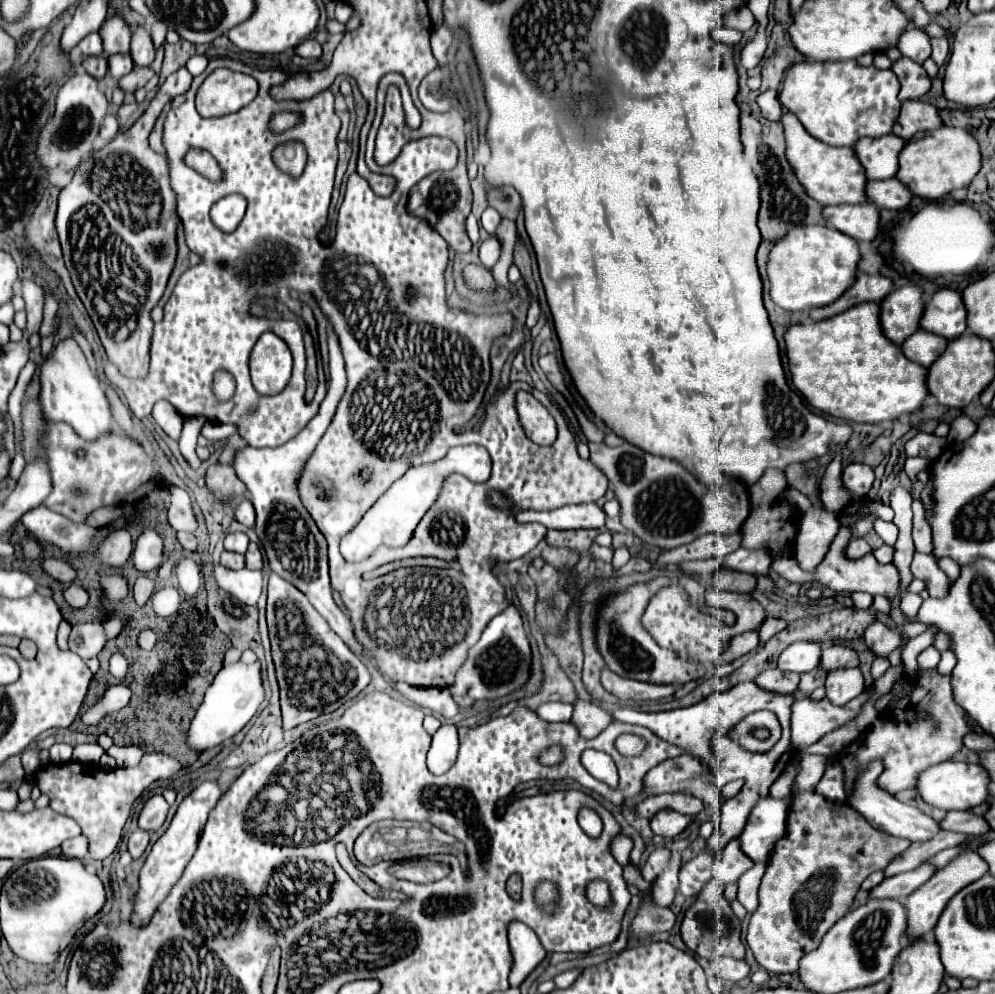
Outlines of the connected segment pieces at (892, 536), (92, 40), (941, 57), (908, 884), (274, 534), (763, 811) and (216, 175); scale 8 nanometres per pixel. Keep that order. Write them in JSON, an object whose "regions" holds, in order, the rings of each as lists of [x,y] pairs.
{"regions":[[[[877,518],[874,521],[874,529],[885,544],[894,546],[898,537],[898,528],[893,522]]],[[[99,32],[90,33],[86,39],[82,39],[77,47],[84,57],[102,55],[102,41],[100,41]]],[[[940,37],[940,39],[930,39],[930,43],[932,43],[932,55],[930,55],[930,59],[932,59],[938,67],[942,67],[942,65],[946,63],[948,53],[950,53],[948,39],[944,39],[944,37]]],[[[922,863],[918,869],[912,869],[910,873],[900,873],[890,879],[884,879],[880,885],[876,885],[870,891],[870,897],[890,897],[904,901],[910,893],[914,893],[920,885],[924,885],[934,873],[936,867],[932,863]]],[[[328,329],[328,347],[330,347],[330,385],[328,385],[328,395],[320,405],[320,413],[288,443],[276,447],[276,449],[256,449],[256,447],[242,447],[234,453],[234,471],[236,475],[246,483],[248,487],[248,497],[252,499],[252,505],[256,509],[256,535],[260,537],[260,543],[266,551],[268,565],[270,569],[280,575],[282,579],[290,581],[296,589],[300,589],[310,603],[316,607],[318,613],[330,623],[330,627],[344,639],[344,643],[354,649],[356,653],[362,653],[370,657],[364,647],[356,641],[352,633],[352,625],[348,615],[344,615],[334,599],[332,599],[332,587],[328,579],[328,557],[326,557],[326,539],[314,525],[310,513],[302,507],[298,491],[296,491],[296,481],[300,477],[300,471],[314,451],[314,445],[330,425],[336,405],[342,397],[342,389],[346,387],[346,371],[342,363],[342,353],[340,345],[336,341],[336,335],[332,329]]],[[[772,795],[760,797],[750,811],[746,827],[738,837],[740,849],[754,861],[766,863],[770,859],[770,849],[774,849],[774,841],[782,837],[782,829],[786,829],[786,809],[784,799],[776,799]]],[[[190,150],[190,153],[186,153],[184,157],[184,163],[212,181],[219,181],[222,178],[223,173],[216,160],[205,150]]]]}

